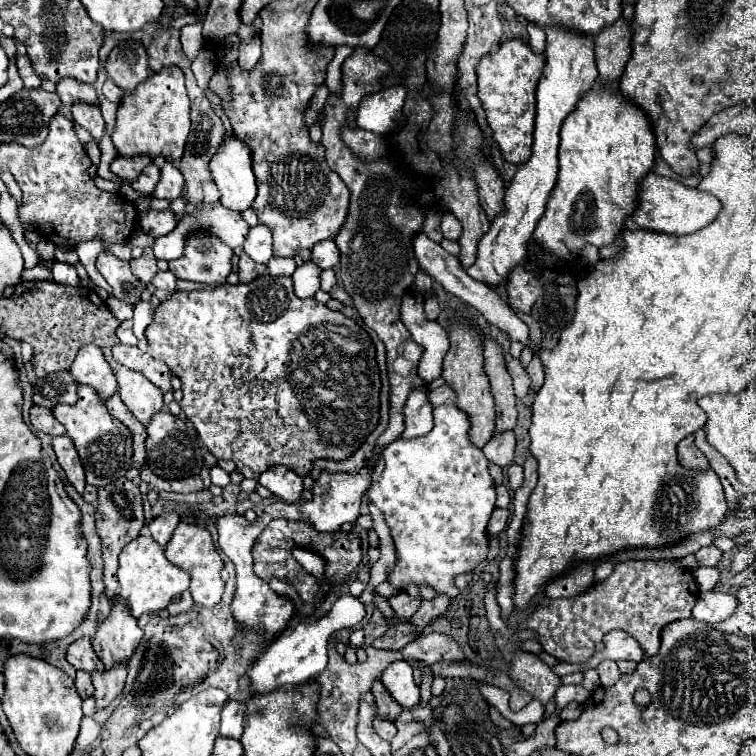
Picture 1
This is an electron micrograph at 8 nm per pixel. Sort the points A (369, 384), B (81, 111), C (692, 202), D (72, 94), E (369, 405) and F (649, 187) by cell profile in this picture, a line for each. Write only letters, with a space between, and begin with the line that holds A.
A E
B
C F
D

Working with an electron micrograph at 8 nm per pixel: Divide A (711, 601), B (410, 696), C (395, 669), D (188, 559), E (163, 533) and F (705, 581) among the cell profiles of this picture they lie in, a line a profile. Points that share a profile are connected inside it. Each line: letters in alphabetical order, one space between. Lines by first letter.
A
B C
D
E
F

